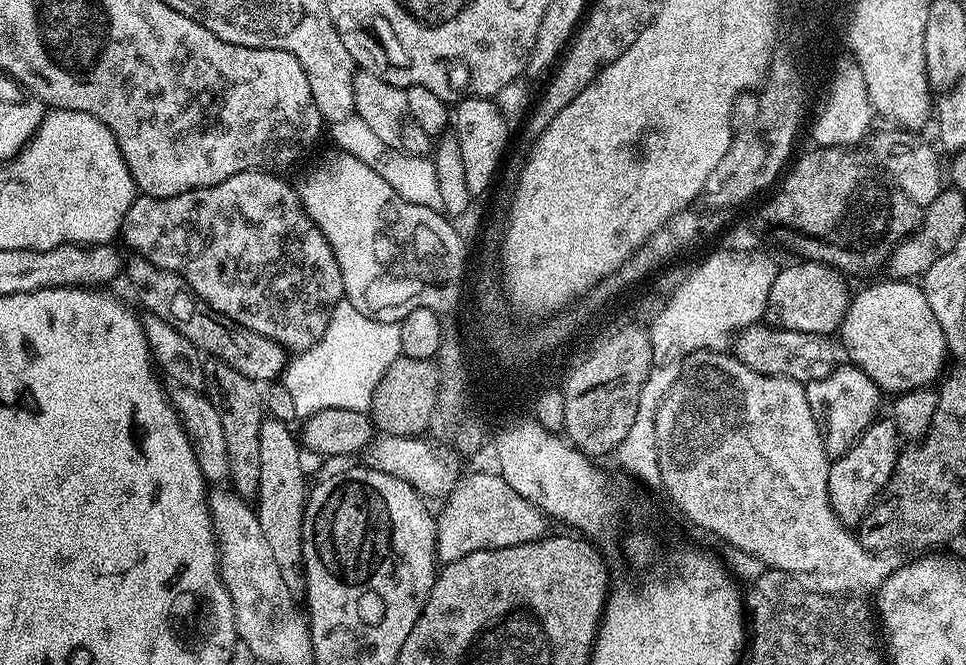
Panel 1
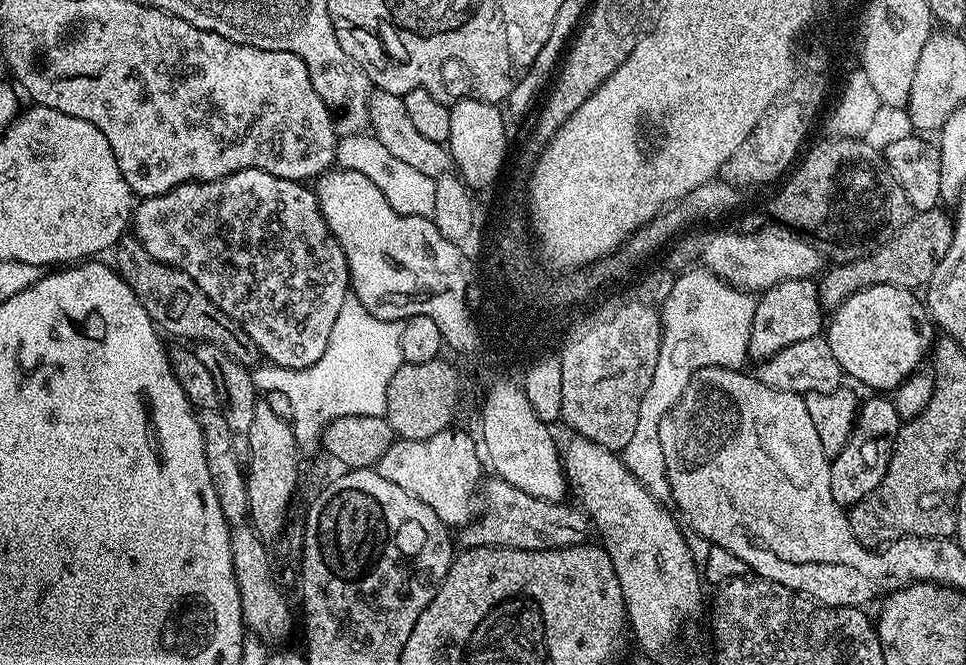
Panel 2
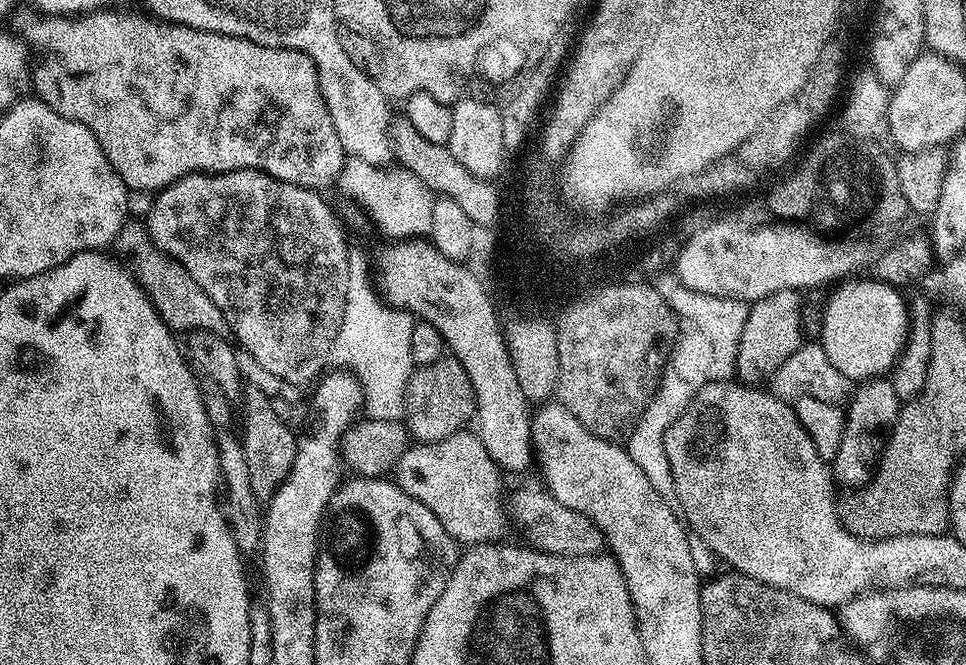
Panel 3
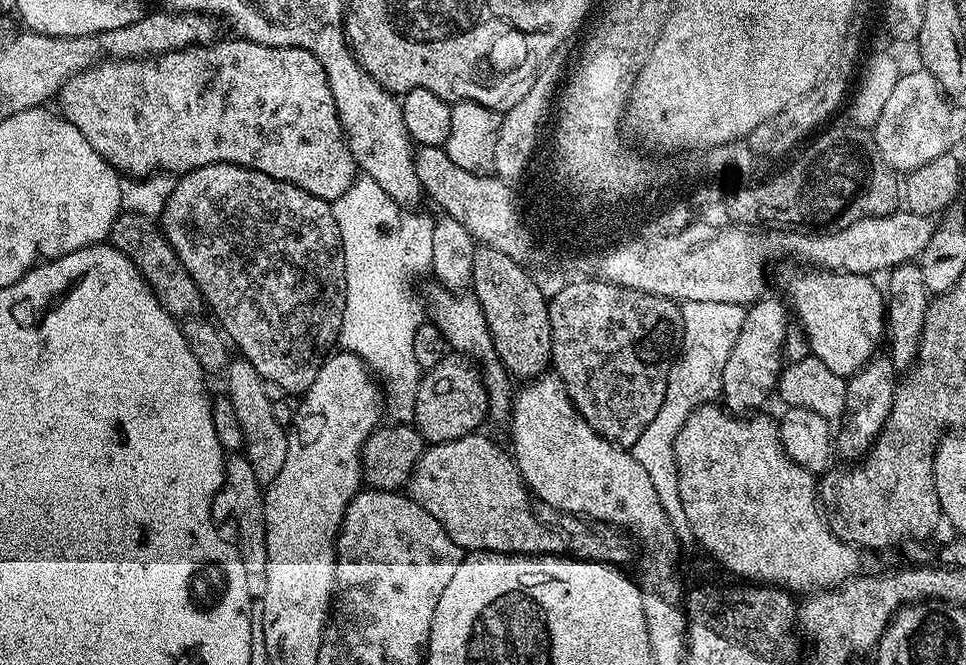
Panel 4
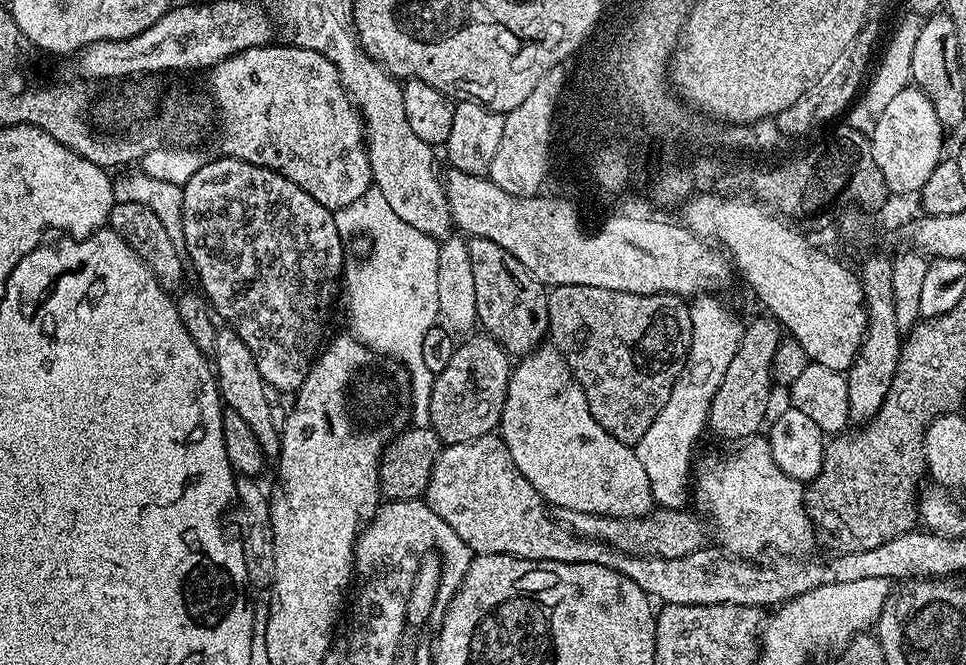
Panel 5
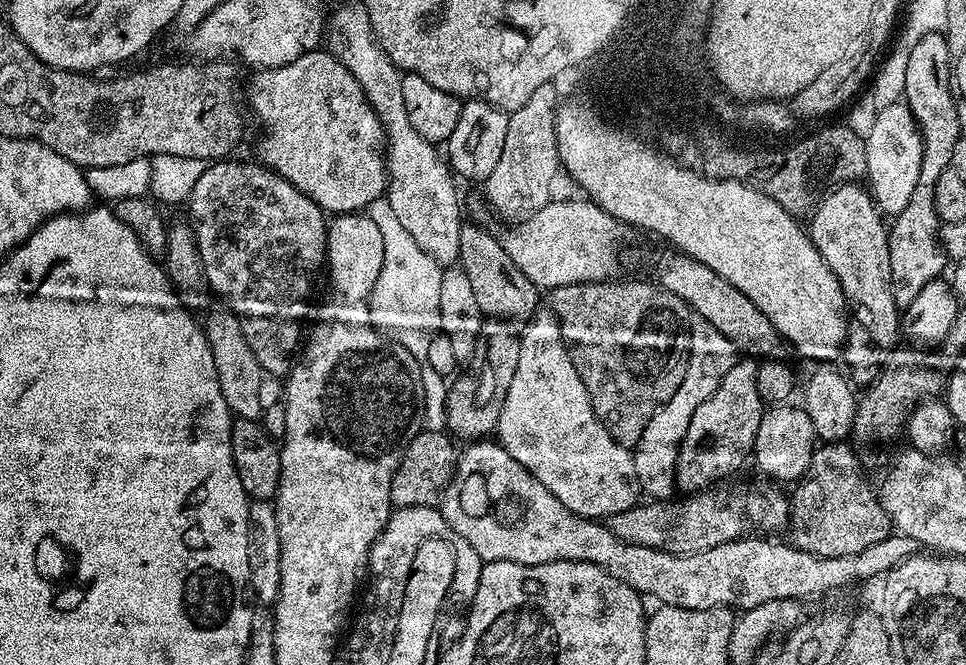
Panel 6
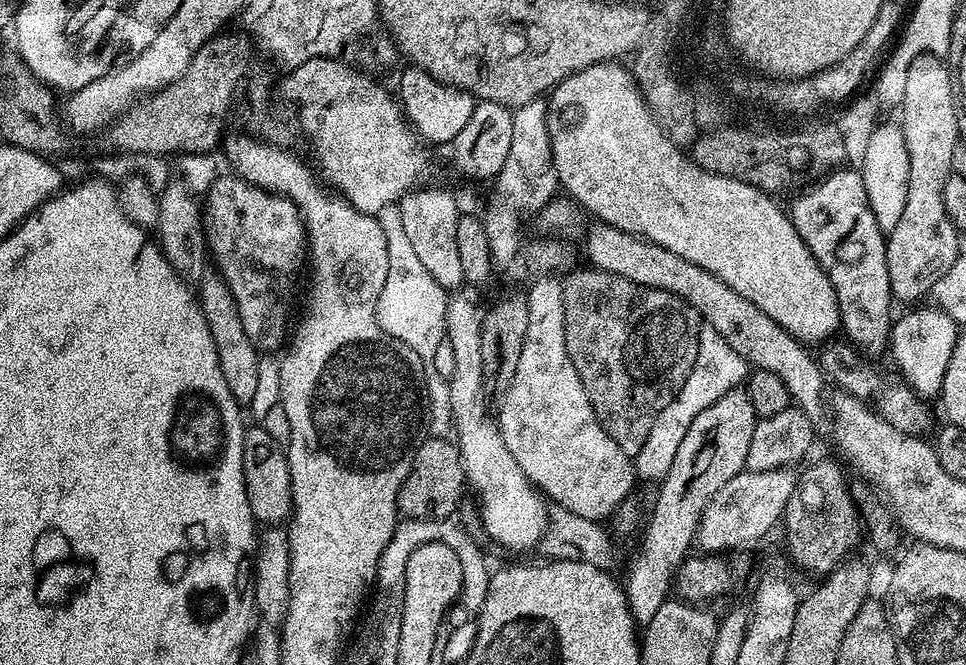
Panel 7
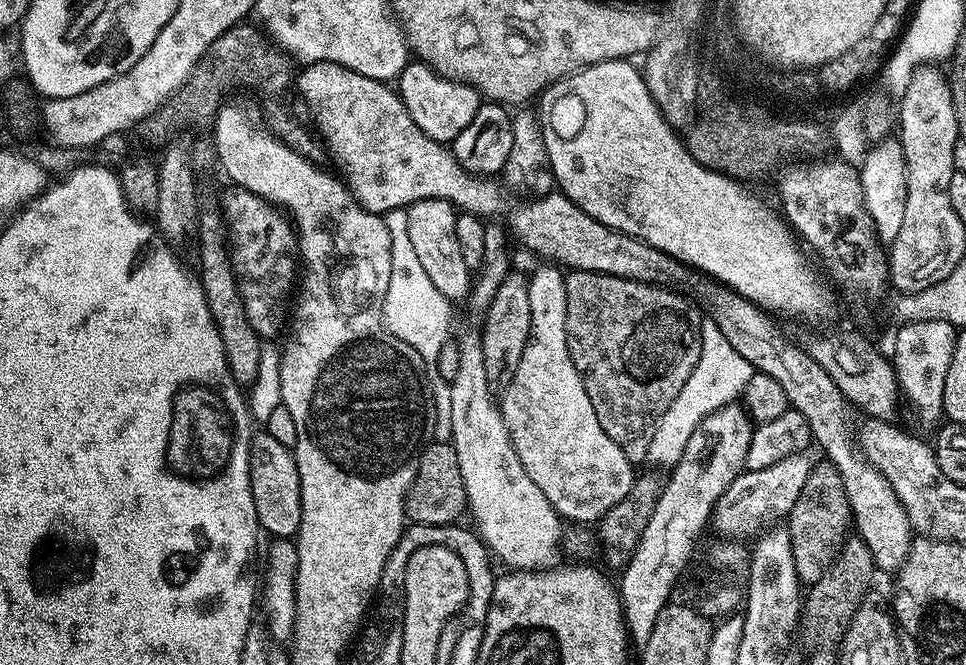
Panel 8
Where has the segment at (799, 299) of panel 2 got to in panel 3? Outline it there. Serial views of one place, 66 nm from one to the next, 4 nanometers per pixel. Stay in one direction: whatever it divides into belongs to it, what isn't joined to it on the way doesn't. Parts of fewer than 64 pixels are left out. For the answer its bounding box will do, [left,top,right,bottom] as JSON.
[735,288,802,386]

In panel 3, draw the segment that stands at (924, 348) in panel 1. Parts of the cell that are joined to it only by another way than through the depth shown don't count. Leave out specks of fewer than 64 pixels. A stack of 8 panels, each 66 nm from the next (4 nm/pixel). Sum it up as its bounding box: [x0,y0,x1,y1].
[818,278,908,382]

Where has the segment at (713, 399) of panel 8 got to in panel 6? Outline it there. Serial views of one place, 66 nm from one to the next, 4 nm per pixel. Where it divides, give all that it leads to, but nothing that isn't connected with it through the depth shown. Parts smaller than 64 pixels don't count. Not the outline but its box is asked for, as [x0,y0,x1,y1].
[632,318,738,502]

